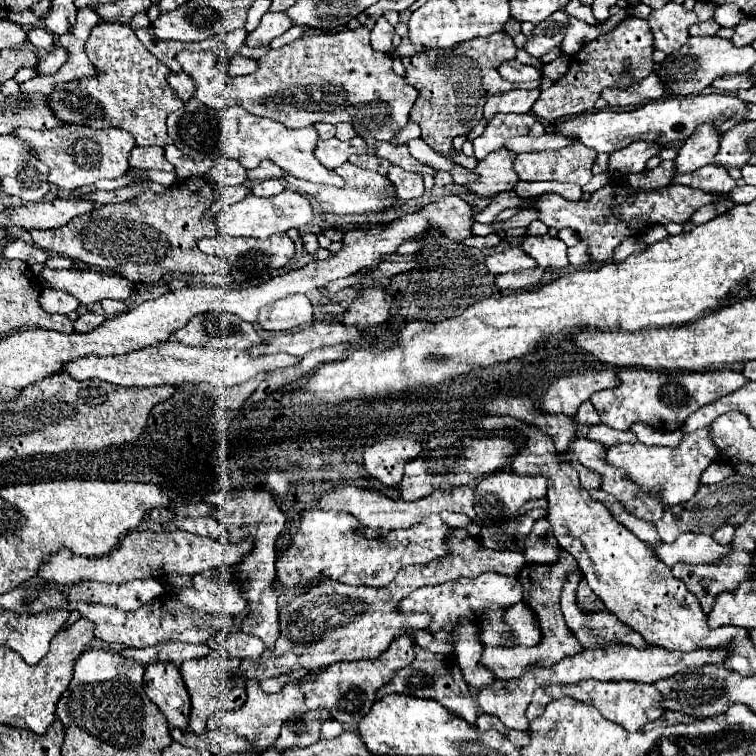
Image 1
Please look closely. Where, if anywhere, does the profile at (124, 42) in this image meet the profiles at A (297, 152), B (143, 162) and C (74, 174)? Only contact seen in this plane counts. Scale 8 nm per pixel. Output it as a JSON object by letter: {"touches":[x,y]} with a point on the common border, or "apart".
{"A":{"touches":[166,124]},"B":{"touches":[150,145]},"C":{"touches":[104,128]}}

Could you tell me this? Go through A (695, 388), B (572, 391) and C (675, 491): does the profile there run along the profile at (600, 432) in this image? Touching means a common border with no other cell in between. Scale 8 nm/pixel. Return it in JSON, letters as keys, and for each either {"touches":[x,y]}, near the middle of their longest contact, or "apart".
{"A":{"touches":[614,427]},"B":"apart","C":{"touches":[622,443]}}

